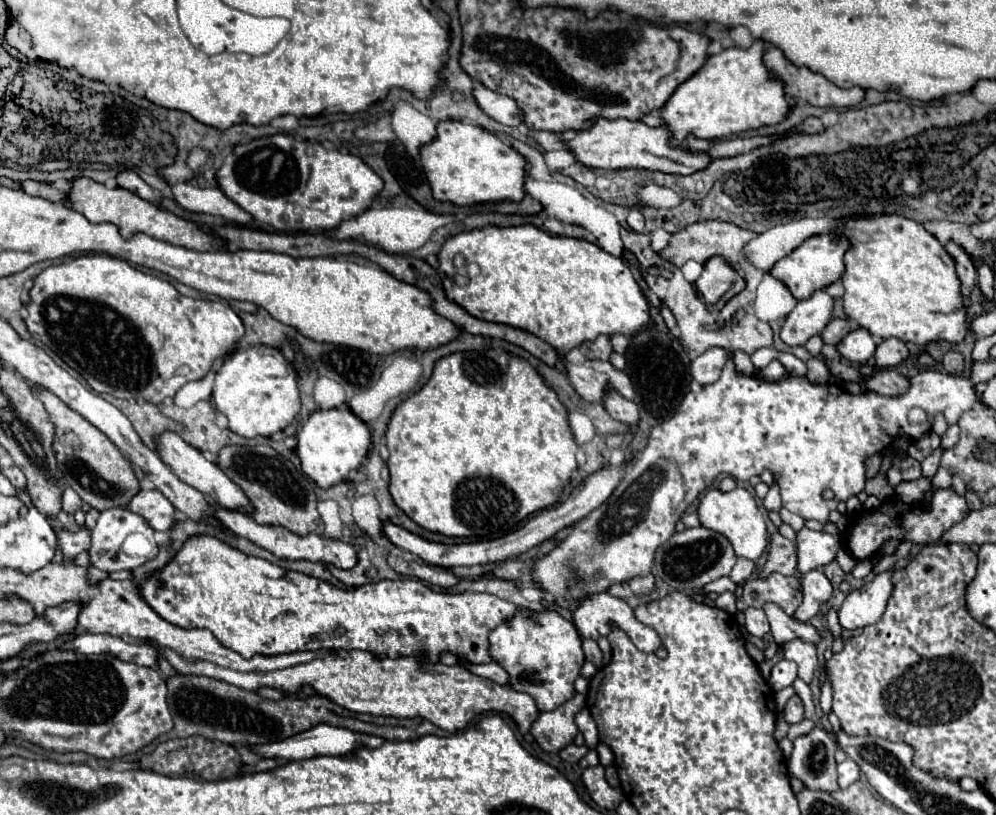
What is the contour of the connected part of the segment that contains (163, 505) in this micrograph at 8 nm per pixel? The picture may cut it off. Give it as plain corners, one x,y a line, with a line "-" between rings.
141,489
141,493
137,493
133,501
129,501
129,511
145,517
145,521
149,521
149,527
155,531
169,531
175,523
171,501
157,489

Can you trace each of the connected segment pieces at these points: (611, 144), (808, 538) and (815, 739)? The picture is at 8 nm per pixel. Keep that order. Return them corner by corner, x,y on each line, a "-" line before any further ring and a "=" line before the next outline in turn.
595,119
587,129
575,131
573,139
567,139
565,145
575,155
579,163
591,169
649,169
649,171
663,171
663,173
679,173
679,175
691,175
703,167
709,165
709,155
703,151
689,151
689,149
675,149
669,145
669,133
663,127
647,127
641,121
629,121
629,119
=
803,527
797,531
797,569
799,573
807,573
811,569
819,569
835,559
841,539
837,535
829,535
825,531
811,531
=
813,727
809,733
793,741
793,753
787,759
789,773
799,777
813,791
835,791
837,771
833,753
837,743
821,727

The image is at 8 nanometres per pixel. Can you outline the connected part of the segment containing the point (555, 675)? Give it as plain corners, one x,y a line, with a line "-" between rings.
517,609
509,621
503,621
497,629
489,633
489,653
491,659
497,661
507,673
509,673
509,689
529,693
537,701
539,711
553,711
565,701
575,697
575,679
581,673
581,667
585,663
581,637
571,621
563,619
557,611
545,609
545,611
531,611
531,609

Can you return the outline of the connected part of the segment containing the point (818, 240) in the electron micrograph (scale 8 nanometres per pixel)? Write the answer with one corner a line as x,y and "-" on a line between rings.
835,233
815,235
815,237
809,237
807,241
803,241
793,253
789,253
781,261
777,261
769,273
773,277
777,277
781,283
785,283
785,287
793,293
795,299
807,299
815,291
841,279
843,269
845,269
843,255
847,249
849,249
849,241
841,235
835,235

